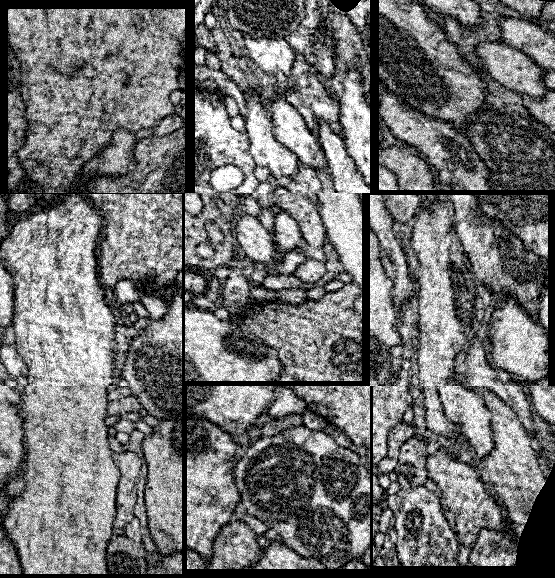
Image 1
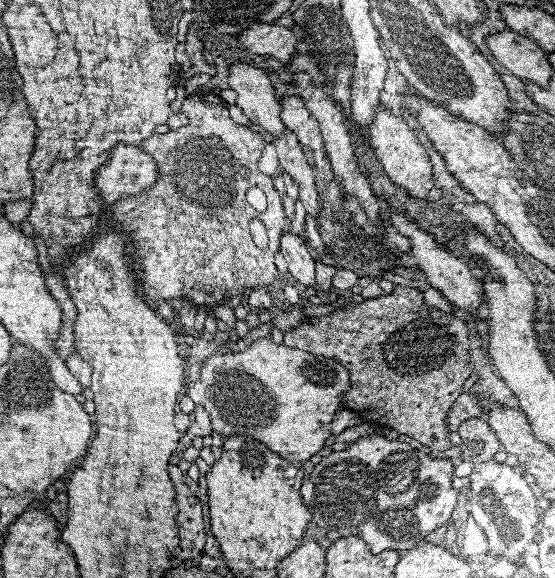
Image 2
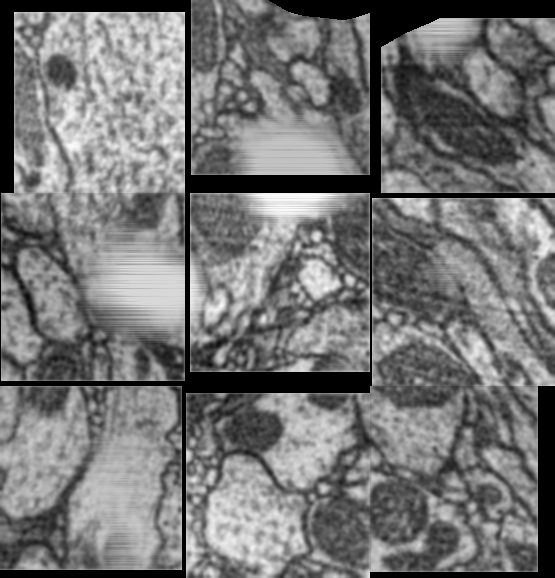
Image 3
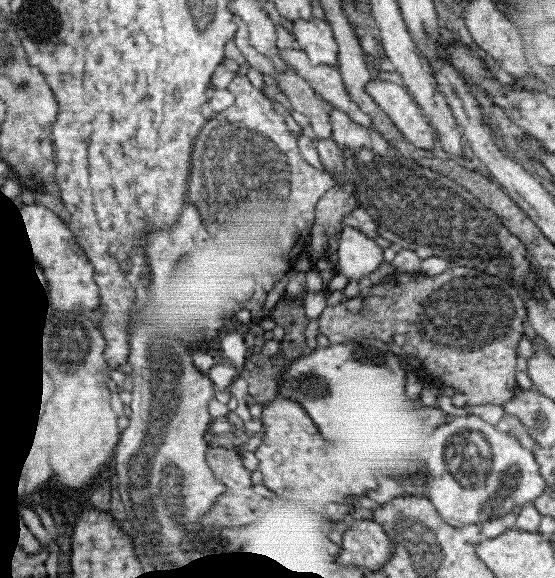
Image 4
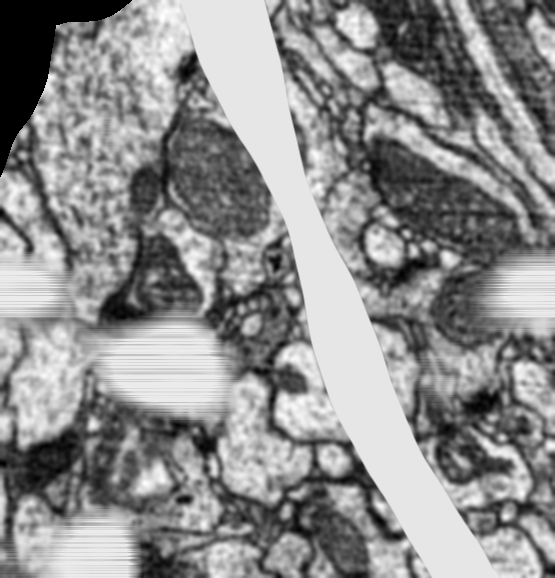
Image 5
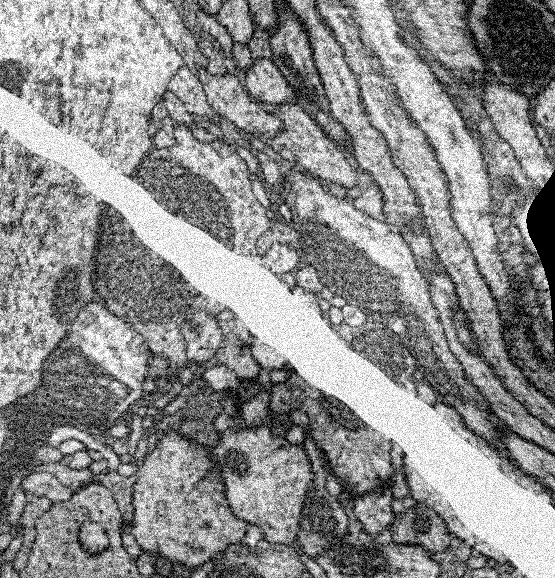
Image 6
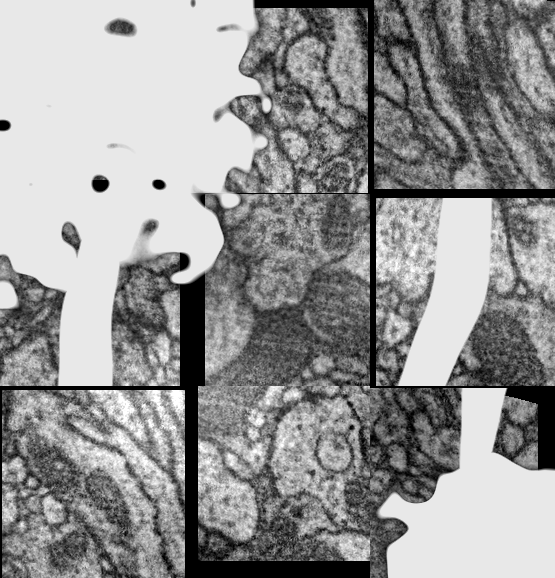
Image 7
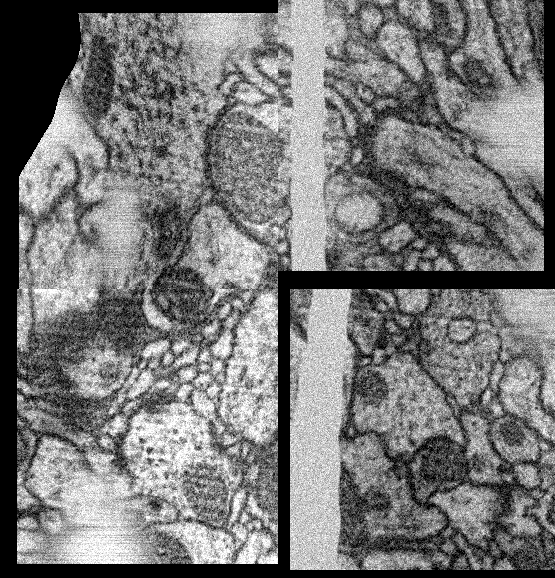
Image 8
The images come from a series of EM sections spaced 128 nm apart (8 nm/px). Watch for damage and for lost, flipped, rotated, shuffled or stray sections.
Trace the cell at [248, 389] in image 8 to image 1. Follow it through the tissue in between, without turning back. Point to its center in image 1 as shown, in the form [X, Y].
[191, 494]

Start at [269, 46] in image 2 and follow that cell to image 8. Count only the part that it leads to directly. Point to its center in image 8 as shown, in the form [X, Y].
[400, 44]

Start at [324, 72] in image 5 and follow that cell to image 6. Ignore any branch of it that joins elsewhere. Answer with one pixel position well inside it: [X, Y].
[186, 86]

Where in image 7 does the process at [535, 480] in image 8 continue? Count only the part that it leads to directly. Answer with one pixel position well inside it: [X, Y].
[295, 146]

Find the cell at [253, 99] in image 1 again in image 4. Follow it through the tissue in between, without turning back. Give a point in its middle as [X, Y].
[262, 30]

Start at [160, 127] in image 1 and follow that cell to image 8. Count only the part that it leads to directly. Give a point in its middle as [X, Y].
[246, 94]

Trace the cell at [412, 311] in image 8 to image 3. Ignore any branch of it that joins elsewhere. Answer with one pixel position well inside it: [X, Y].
[318, 279]

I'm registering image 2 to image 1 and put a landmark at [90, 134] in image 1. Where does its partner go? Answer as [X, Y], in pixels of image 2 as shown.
[98, 143]

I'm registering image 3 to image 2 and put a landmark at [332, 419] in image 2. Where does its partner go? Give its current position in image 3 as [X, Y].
[328, 442]

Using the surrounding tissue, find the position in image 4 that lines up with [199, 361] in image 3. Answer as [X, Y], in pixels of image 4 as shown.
[224, 333]

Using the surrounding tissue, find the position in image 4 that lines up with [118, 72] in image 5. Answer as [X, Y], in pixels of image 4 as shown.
[141, 77]

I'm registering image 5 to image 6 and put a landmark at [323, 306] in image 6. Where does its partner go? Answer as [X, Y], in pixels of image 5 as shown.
[411, 252]

